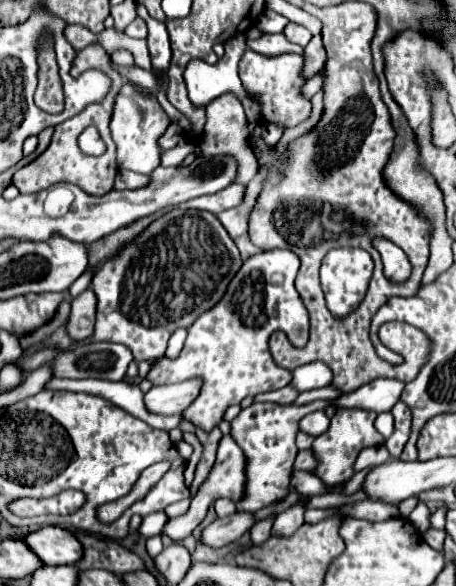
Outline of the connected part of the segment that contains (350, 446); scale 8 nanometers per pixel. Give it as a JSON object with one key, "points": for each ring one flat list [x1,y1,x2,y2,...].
{"points":[[339,407,335,411,335,415,331,417,331,427,327,429,327,433,319,435,313,441,311,451,315,451,315,455,319,457,319,467,315,467,315,477,319,477,327,489,337,487,337,485,341,485,353,477,353,473,355,473,353,463,355,463,361,449,375,447,375,445,381,445,385,441,383,435,373,425,375,417,377,417,377,413,367,411,367,409,343,409,343,407]]}

